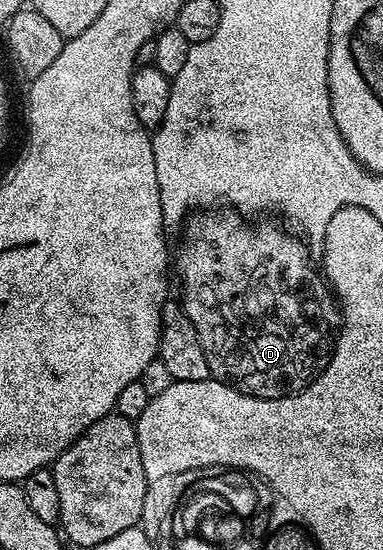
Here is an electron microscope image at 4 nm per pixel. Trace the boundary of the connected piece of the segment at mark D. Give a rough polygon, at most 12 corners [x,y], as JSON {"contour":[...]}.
{"contour":[[234,210],[181,229],[215,380],[293,396],[339,305],[307,241]]}

